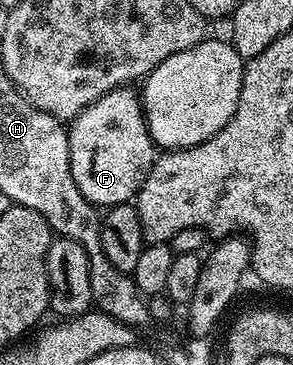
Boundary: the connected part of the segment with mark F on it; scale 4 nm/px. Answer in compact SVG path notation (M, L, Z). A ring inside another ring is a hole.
M122 88L107 92L68 123L67 129L71 176L75 176L81 195L98 208L132 203L155 161L153 137L145 123L138 91Z

